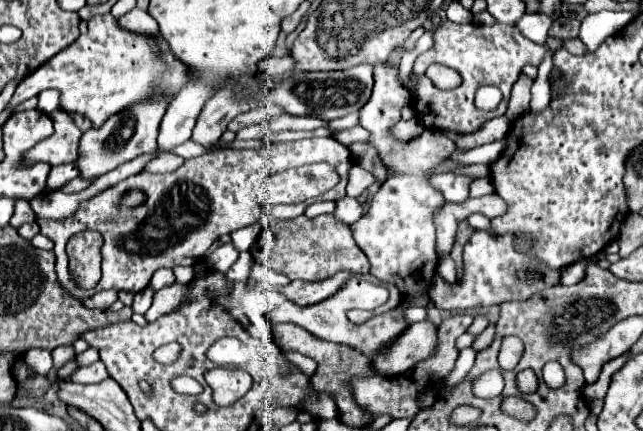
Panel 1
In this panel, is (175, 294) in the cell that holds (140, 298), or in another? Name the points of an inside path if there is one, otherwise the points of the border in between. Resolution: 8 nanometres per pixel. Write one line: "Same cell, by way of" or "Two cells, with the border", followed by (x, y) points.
Two cells, with the border (143, 316), (144, 313), (146, 313), (146, 311), (148, 311), (148, 309), (150, 309), (150, 307), (152, 306), (155, 292)

